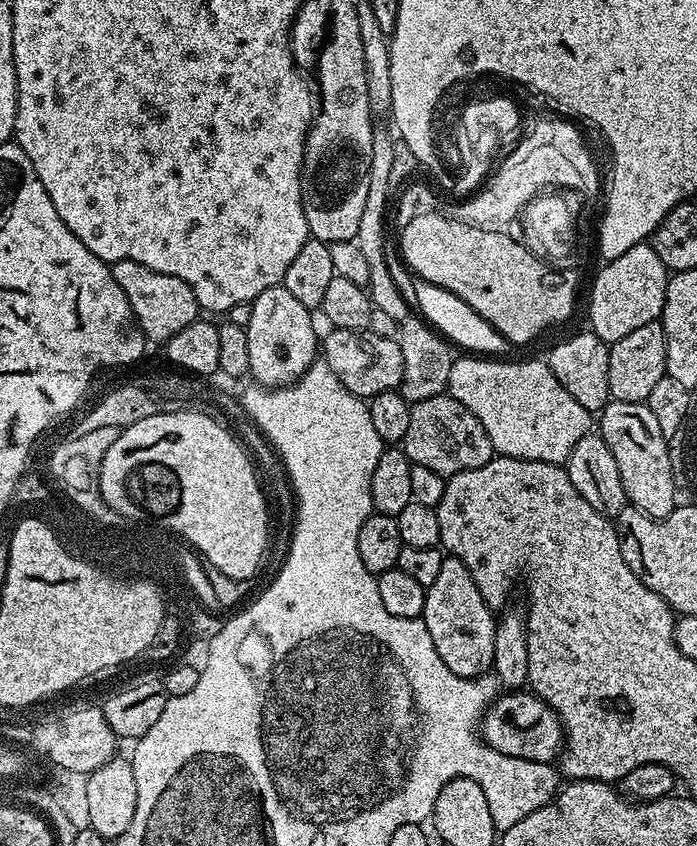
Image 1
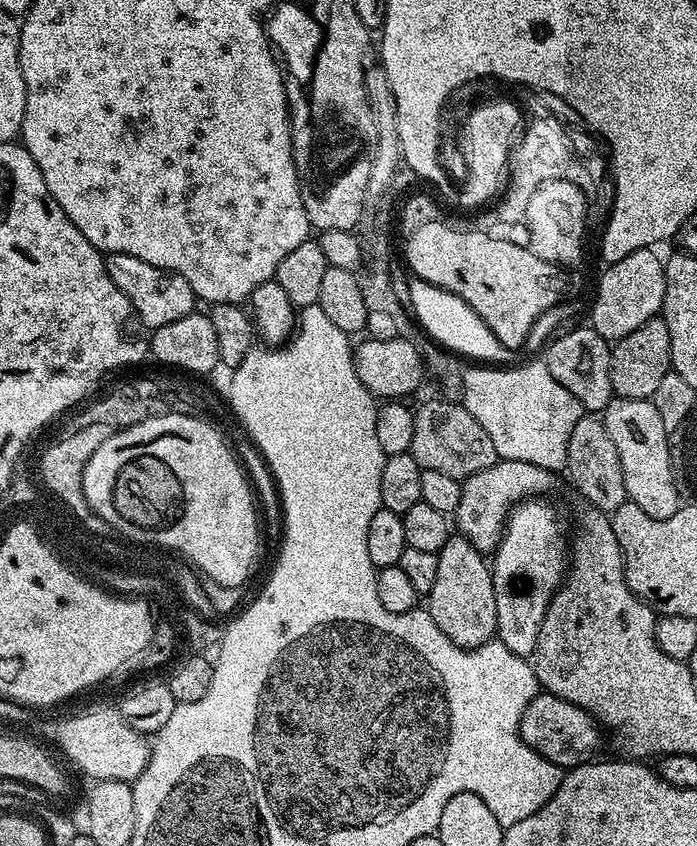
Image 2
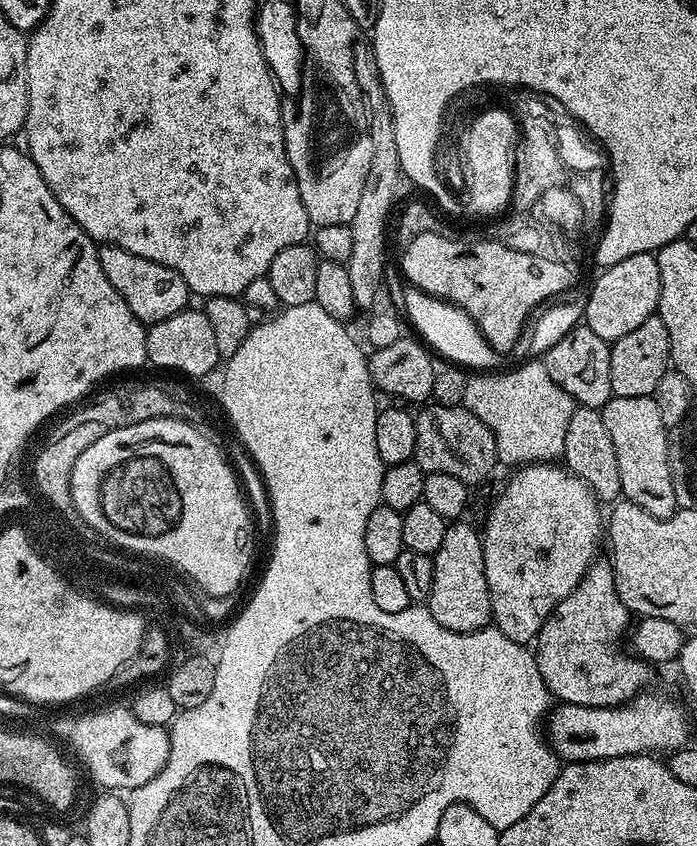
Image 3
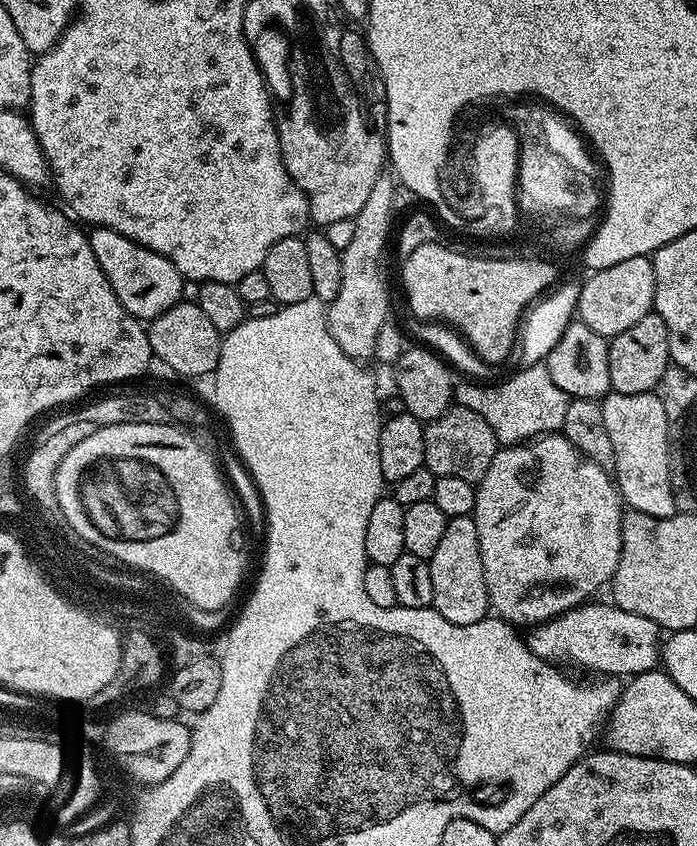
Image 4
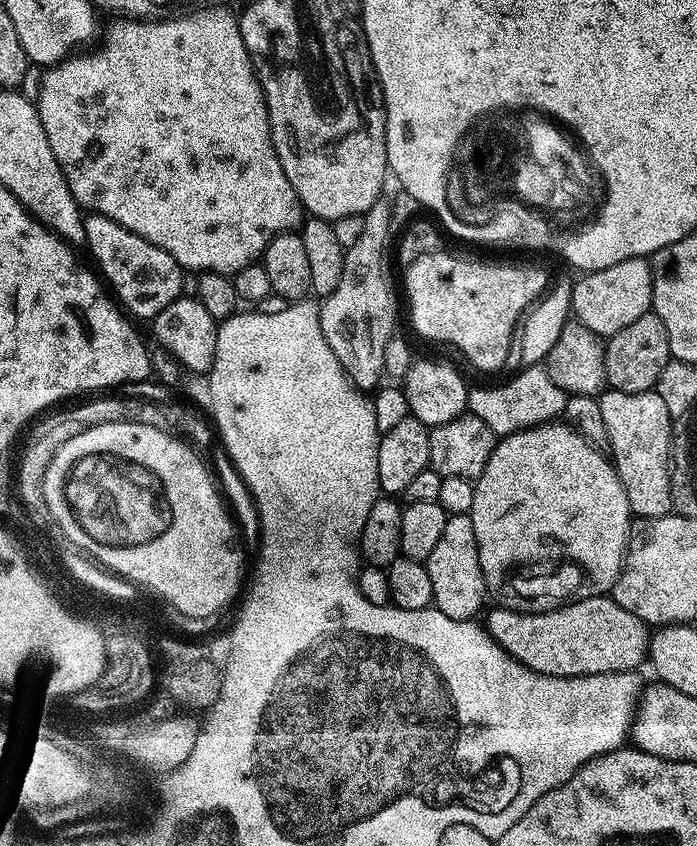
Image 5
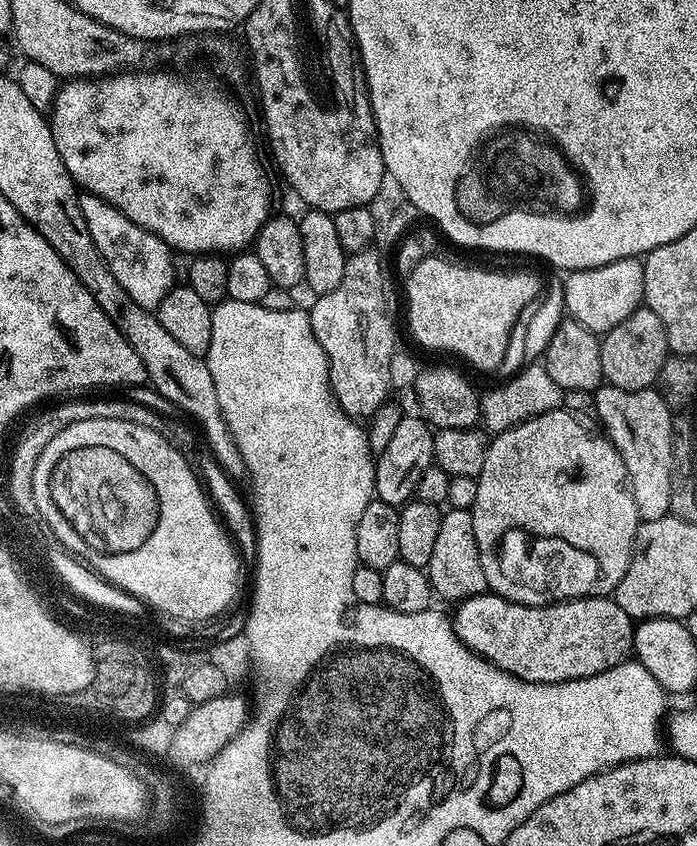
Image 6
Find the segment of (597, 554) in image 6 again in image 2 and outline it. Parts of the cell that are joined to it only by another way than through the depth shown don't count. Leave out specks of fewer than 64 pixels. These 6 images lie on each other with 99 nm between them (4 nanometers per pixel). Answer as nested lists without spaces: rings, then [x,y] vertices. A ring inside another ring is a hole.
[[[525,498],[513,508],[512,513],[508,515],[508,521],[504,524],[504,533],[500,535],[500,544],[490,560],[496,607],[496,636],[504,643],[506,650],[525,658],[531,657],[536,651],[544,615],[548,612],[553,594],[564,583],[566,561],[570,556],[560,512],[546,501],[544,498]]]

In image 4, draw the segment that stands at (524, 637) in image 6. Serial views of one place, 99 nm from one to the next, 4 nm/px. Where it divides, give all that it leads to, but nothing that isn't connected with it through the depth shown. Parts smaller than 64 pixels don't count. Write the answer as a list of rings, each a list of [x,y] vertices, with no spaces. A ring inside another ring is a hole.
[[[585,602],[569,612],[535,625],[526,636],[528,649],[547,664],[573,660],[592,672],[608,678],[631,678],[653,671],[662,660],[662,630],[642,614],[630,614],[611,602]]]

